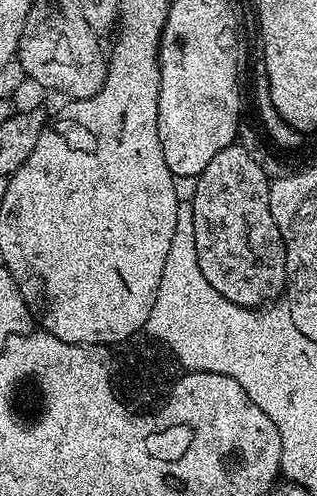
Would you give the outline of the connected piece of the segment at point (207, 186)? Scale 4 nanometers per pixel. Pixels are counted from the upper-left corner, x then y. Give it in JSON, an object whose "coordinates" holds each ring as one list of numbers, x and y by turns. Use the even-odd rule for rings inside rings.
{"coordinates":[[236,142,230,144,225,150,221,150,221,154,215,155,209,162,209,166,205,166,205,170,201,170,201,174,194,177,195,193,189,197,189,203,191,205,191,213,193,214,193,242,197,246,197,266,201,270,201,274,205,274,205,282,209,282,209,286,213,286,213,290,217,290,217,294,229,298,229,302,233,302,242,308,257,308,270,305,272,302,280,299,279,295,282,294,283,287,288,287,289,273,287,270,285,242,281,238,281,230,277,230,277,222,273,222,273,210,269,210,271,180,269,175,267,176,266,170,255,161,254,154,249,149,242,148,241,144]]}

